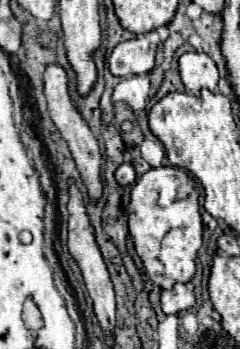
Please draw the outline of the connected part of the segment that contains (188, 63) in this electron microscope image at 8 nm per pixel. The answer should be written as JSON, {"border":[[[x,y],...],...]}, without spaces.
{"border":[[[185,52],[179,56],[179,74],[187,92],[199,96],[203,88],[217,88],[217,66],[205,52]]]}

